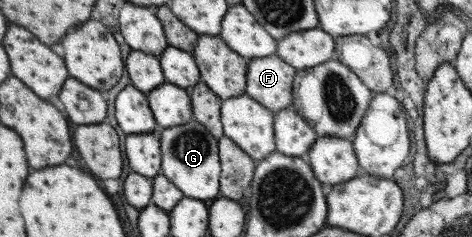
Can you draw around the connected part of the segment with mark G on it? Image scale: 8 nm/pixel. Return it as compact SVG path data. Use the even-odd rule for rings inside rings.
M193 118L186 124L162 128L160 133L160 170L178 190L182 197L194 199L212 199L219 197L219 174L221 171L215 139Z

